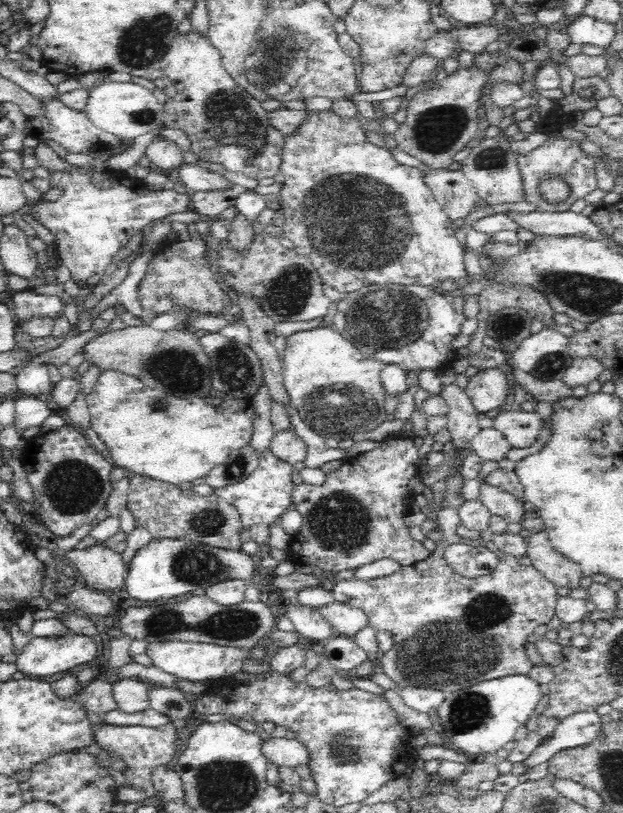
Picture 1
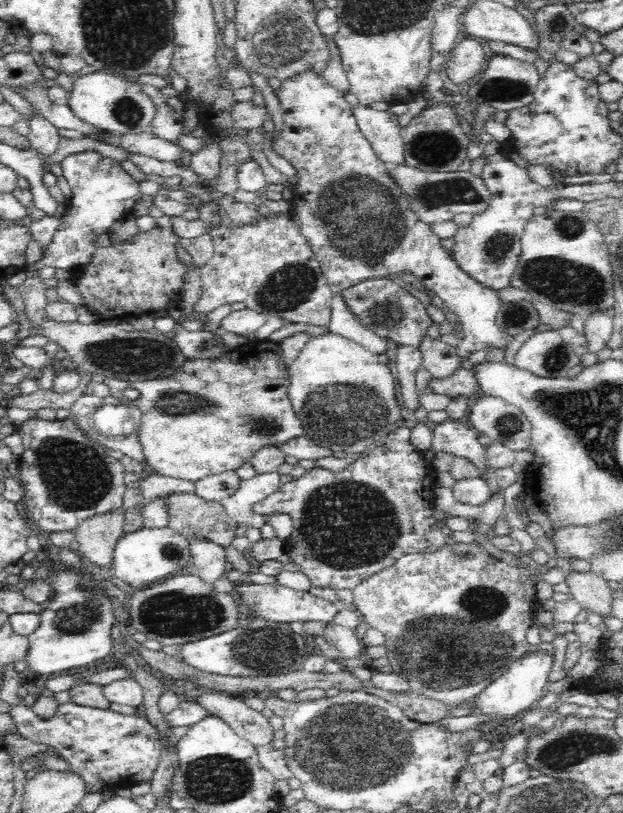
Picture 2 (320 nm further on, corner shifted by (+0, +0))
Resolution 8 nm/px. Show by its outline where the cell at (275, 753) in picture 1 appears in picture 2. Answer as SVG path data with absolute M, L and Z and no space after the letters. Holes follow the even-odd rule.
M207 692L197 696L196 702L207 710L208 715L221 718L255 747L271 746L275 730L268 723L268 717L249 708L242 699L222 692Z

